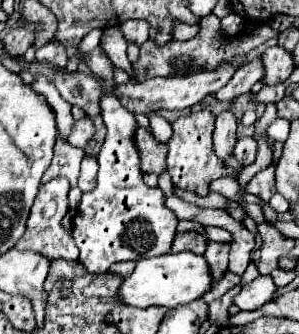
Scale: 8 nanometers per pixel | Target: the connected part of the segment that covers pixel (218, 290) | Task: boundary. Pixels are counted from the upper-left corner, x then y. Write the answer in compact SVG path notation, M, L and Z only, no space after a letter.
M225 271L225 275L217 281L217 285L211 287L211 293L203 295L203 301L205 301L205 303L211 303L211 301L223 297L229 289L233 289L233 287L239 285L239 283L241 283L241 277L239 277L239 275L235 275L235 273L231 273L231 271Z

